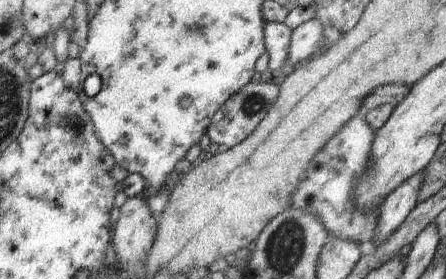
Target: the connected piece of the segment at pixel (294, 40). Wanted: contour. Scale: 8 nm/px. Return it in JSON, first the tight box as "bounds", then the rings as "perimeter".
{"bounds":[285,18,325,66],"perimeter":[[[314,18],[305,21],[292,31],[285,64],[293,66],[297,62],[307,62],[319,46],[325,46],[323,28]]]}

